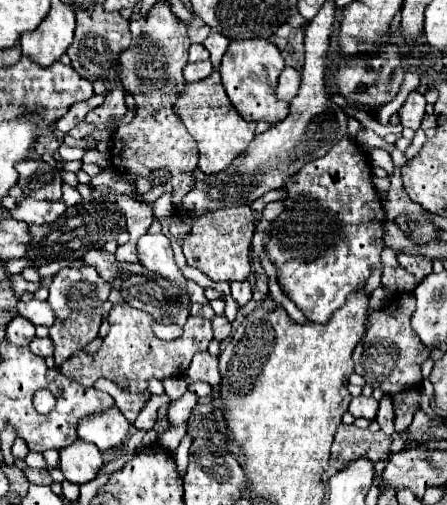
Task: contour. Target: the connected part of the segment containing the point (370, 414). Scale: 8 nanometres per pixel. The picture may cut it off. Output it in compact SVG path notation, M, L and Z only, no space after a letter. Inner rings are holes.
M357 396L349 404L349 412L355 418L367 418L367 420L375 418L377 408L379 408L379 402L375 398L365 398L365 396Z

